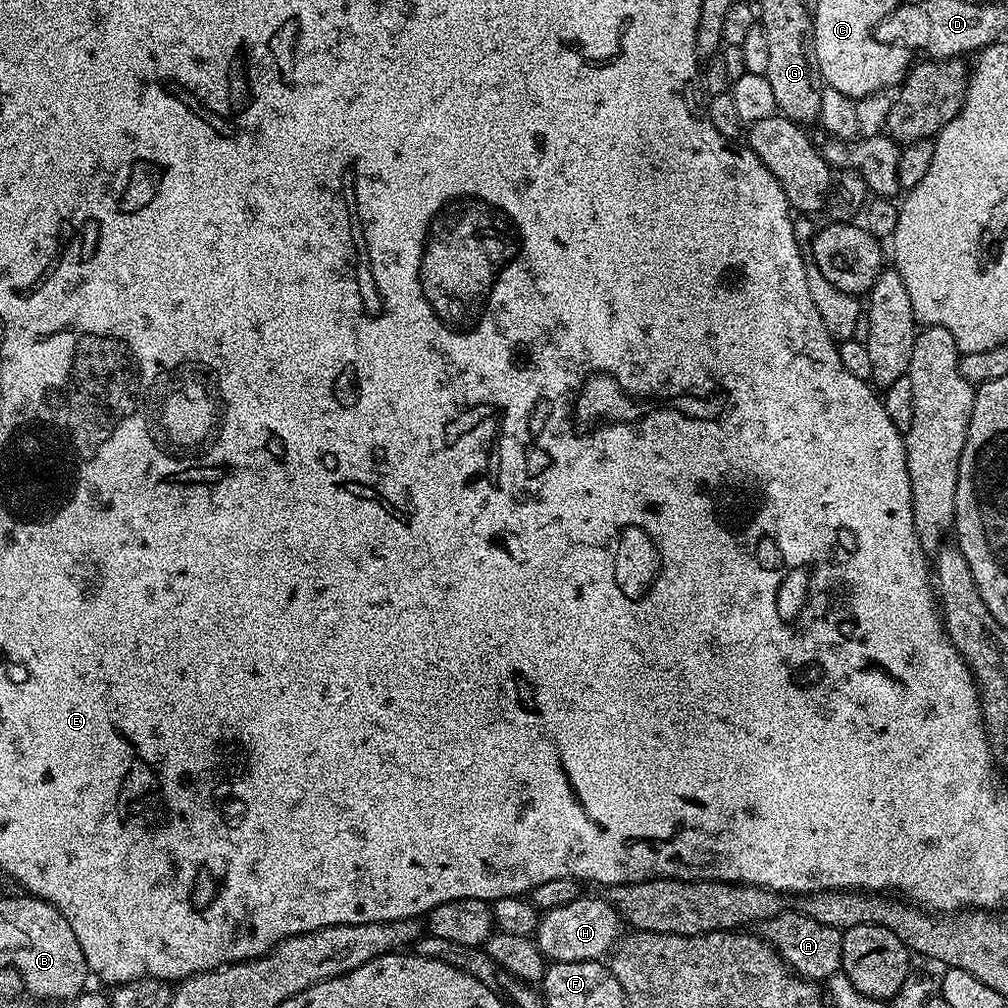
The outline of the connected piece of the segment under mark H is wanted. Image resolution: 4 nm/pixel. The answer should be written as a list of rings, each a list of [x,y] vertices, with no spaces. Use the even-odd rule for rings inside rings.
[[[584,894],[579,900],[543,913],[534,939],[540,952],[552,962],[603,961],[620,943],[620,928],[622,921],[613,904],[608,903],[607,899],[600,897],[599,900],[596,896]]]

